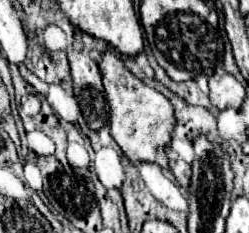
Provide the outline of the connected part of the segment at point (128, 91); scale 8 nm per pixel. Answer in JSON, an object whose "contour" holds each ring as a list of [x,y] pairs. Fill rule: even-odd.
{"contour":[[[112,50],[102,52],[100,72],[106,90],[106,100],[110,106],[110,132],[126,154],[126,158],[132,162],[156,162],[166,168],[168,158],[164,146],[170,144],[170,132],[176,124],[170,100],[156,88],[136,78]]]}

